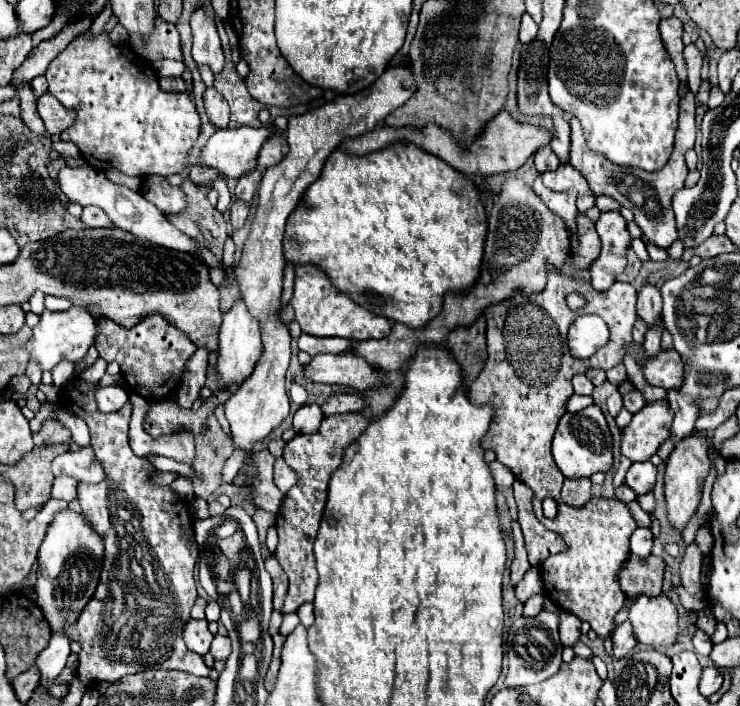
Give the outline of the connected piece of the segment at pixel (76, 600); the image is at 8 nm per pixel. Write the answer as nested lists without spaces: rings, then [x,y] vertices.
[[[63,510],[55,516],[53,524],[47,530],[47,536],[39,548],[37,556],[37,606],[41,608],[45,620],[51,626],[53,634],[65,634],[65,626],[75,624],[77,616],[83,612],[85,604],[91,600],[101,574],[103,558],[103,540],[91,528],[83,514]]]

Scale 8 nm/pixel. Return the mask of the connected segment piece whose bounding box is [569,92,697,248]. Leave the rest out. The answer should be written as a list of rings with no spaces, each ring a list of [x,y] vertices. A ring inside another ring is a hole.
[[[687,92],[687,96],[681,100],[681,112],[679,112],[679,128],[675,134],[675,146],[669,162],[657,170],[657,172],[645,172],[641,168],[623,168],[601,154],[595,154],[587,148],[583,130],[577,118],[571,118],[571,150],[569,150],[569,164],[579,170],[585,180],[589,182],[589,188],[601,196],[615,198],[621,206],[631,208],[635,214],[635,222],[643,230],[643,236],[647,242],[653,242],[659,248],[669,248],[673,242],[673,212],[671,212],[671,198],[677,190],[683,188],[683,182],[687,178],[687,166],[685,166],[685,152],[693,148],[695,144],[695,96]]]

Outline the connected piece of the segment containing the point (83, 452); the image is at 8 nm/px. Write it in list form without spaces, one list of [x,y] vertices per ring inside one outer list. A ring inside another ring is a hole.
[[[91,446],[79,448],[75,452],[59,454],[53,460],[53,474],[55,476],[71,476],[81,484],[97,484],[105,478],[103,466],[101,466],[101,462],[97,462]]]

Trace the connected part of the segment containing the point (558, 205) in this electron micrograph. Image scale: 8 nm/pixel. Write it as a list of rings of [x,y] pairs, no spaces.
[[[541,176],[535,178],[533,190],[553,212],[557,212],[567,222],[567,228],[569,228],[569,234],[571,234],[571,248],[577,250],[577,234],[575,234],[577,232],[575,230],[575,216],[577,216],[575,198],[577,196],[573,196],[571,192],[551,192],[551,190],[547,190],[541,182]]]

